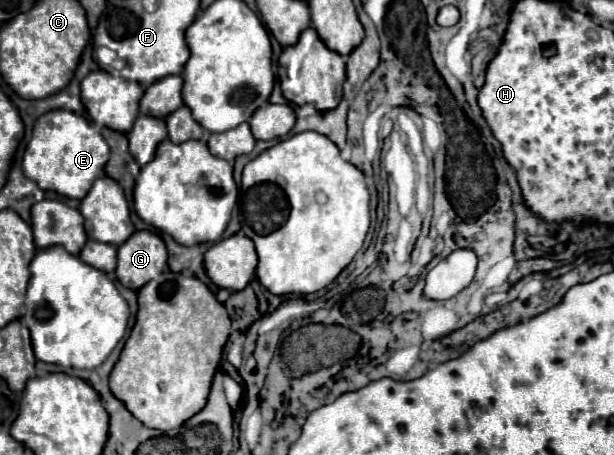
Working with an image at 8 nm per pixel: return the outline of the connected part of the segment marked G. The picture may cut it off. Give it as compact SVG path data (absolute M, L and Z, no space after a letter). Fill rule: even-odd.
M148 230L134 232L126 244L118 246L116 278L122 286L136 292L164 270L166 260L168 252L158 234Z

